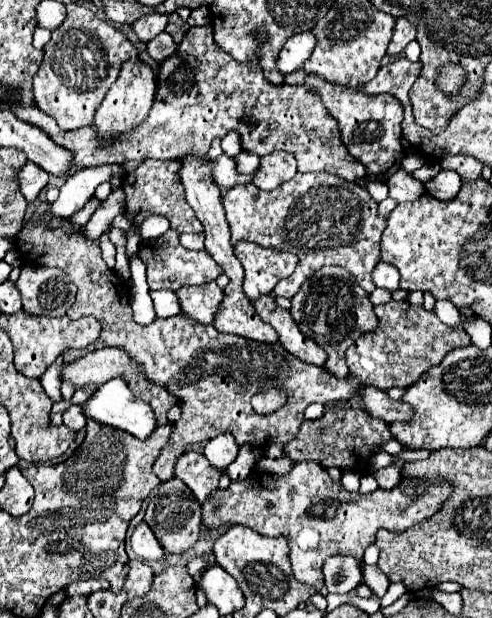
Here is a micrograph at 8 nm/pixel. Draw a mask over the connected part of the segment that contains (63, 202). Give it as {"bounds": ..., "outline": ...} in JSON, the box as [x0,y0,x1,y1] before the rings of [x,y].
{"bounds":[49,165,125,217],"outline":[[[97,165],[89,169],[79,169],[73,173],[61,187],[61,195],[55,203],[49,205],[49,215],[69,217],[79,211],[91,197],[99,183],[111,181],[113,177],[125,177],[125,165]]]}

